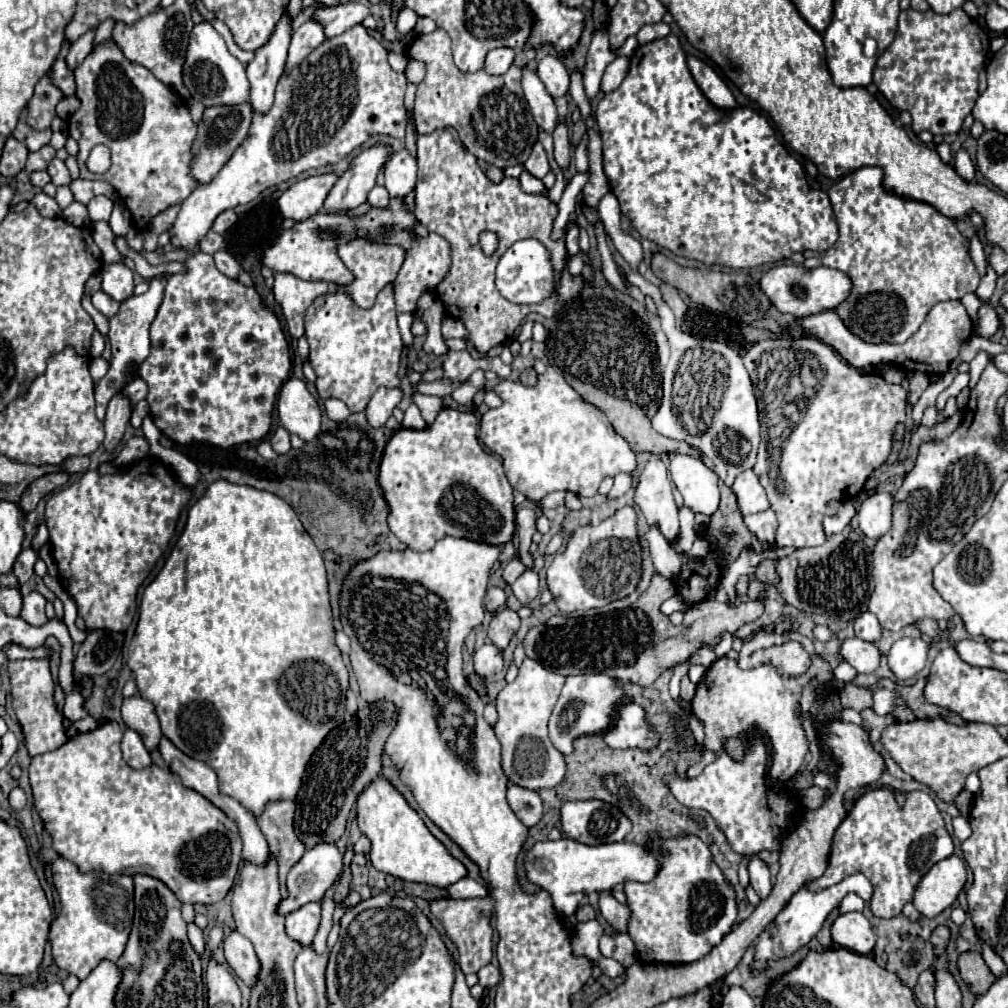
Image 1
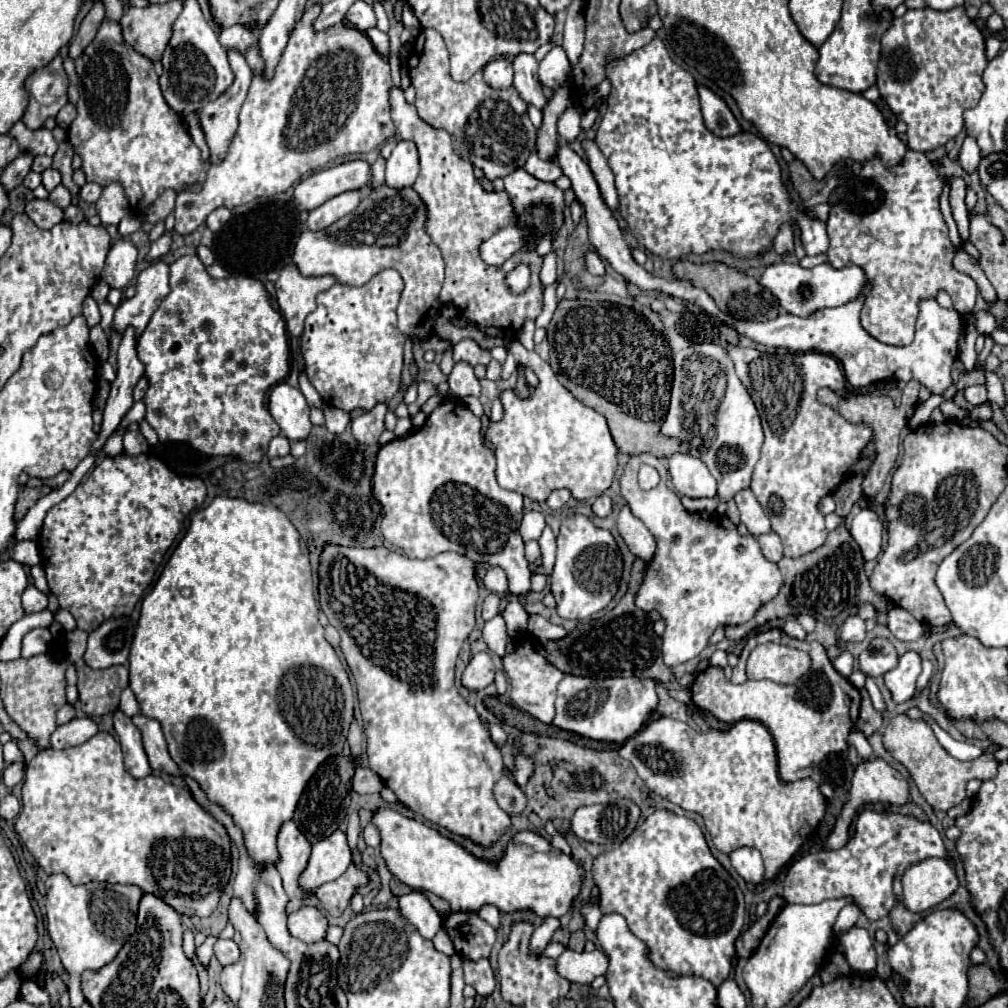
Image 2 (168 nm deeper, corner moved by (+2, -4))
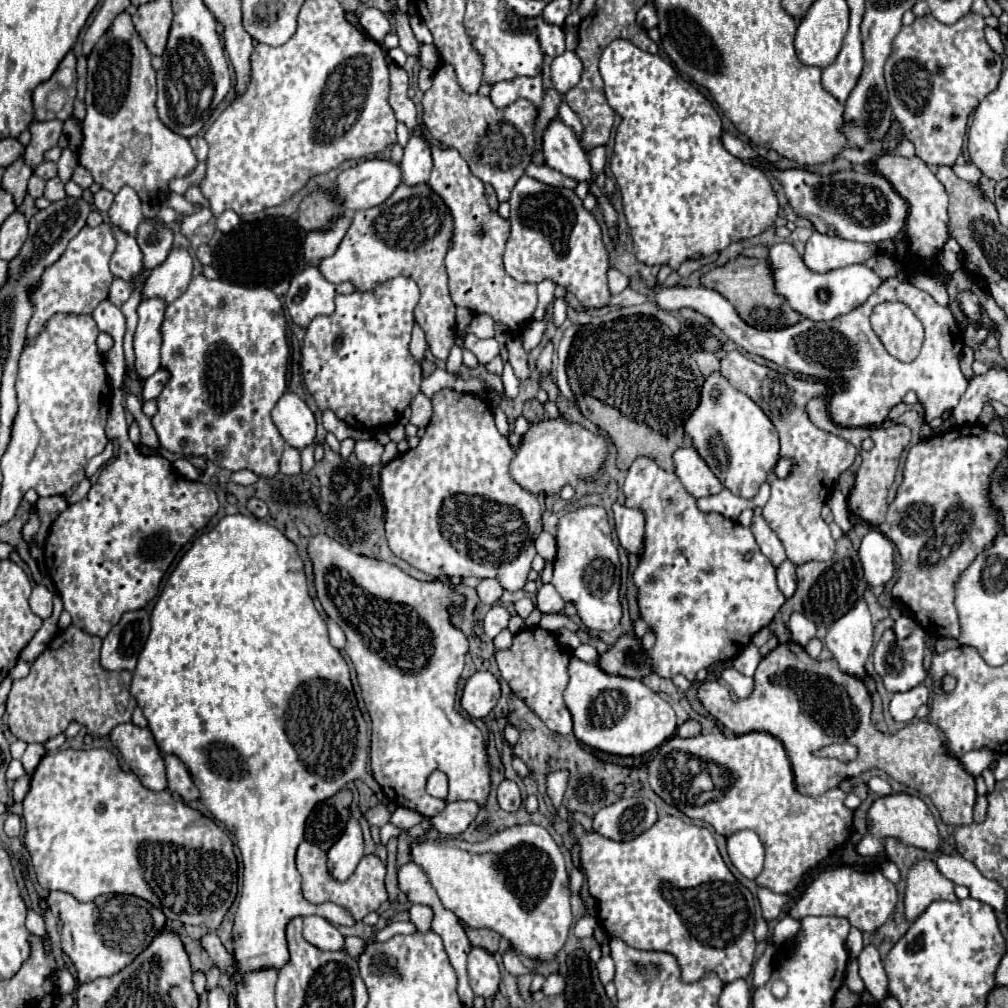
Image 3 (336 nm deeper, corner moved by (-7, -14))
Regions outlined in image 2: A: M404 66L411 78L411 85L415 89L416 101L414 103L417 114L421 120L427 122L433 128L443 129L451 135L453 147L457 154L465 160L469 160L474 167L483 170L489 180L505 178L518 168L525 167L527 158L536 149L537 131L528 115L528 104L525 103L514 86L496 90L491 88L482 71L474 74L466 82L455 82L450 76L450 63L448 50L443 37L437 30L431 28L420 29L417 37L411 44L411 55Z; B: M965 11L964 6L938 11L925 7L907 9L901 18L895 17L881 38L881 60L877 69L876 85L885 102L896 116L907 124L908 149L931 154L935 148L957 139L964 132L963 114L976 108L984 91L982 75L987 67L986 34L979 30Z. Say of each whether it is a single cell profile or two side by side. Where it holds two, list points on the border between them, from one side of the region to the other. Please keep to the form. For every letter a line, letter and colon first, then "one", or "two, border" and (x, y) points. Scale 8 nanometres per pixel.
A: one
B: one

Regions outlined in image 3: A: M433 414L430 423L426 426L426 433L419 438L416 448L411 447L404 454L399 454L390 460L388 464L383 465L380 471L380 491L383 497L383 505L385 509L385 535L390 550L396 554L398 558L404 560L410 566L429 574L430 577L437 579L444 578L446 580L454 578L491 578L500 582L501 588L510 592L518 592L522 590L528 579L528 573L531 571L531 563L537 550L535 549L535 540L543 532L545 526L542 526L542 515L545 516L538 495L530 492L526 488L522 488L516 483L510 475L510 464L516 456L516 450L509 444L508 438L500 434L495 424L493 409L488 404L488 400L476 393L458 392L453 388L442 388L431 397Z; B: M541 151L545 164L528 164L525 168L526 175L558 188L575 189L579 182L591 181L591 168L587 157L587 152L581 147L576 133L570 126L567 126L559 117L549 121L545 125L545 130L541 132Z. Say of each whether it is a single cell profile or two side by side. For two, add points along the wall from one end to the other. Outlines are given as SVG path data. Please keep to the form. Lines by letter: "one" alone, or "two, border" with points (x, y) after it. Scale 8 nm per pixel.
A: one
B: two, border (545, 164), (565, 175), (573, 177), (578, 182)

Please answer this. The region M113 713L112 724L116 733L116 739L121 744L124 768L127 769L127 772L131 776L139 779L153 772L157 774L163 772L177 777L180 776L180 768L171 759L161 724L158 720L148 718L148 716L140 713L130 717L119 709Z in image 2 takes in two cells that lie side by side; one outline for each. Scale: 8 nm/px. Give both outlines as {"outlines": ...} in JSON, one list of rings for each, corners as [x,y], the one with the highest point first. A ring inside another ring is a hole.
{"outlines":[[[[117,709],[113,712],[113,727],[116,739],[121,744],[124,768],[134,778],[143,778],[153,773],[142,743],[141,732],[132,722],[132,717]]],[[[140,713],[132,716],[132,722],[141,732],[142,743],[152,771],[157,774],[163,772],[180,776],[180,768],[171,759],[160,722]]]]}

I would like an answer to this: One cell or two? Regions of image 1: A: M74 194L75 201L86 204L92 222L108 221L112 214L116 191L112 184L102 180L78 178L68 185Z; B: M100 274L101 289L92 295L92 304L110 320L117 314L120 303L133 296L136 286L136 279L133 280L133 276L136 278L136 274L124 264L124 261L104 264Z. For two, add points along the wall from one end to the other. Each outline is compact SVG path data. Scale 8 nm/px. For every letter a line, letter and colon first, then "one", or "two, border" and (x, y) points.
A: two, border (114, 200), (102, 194), (96, 195), (87, 204)
B: two, border (101, 288), (110, 296), (119, 303)

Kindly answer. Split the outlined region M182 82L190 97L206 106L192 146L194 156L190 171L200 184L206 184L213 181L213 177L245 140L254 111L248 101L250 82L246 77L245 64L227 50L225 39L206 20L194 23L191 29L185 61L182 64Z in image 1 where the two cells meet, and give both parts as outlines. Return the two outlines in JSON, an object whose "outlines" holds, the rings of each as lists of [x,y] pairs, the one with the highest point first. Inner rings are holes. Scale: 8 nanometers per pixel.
{"outlines":[[[[206,20],[194,23],[191,29],[185,61],[182,64],[182,82],[190,97],[206,107],[232,106],[250,100],[250,82],[246,77],[245,64],[227,50],[225,39]]],[[[250,102],[232,106],[220,105],[205,107],[203,119],[198,125],[198,132],[192,146],[193,161],[190,173],[200,184],[213,181],[213,177],[225,166],[241,142],[245,140],[251,127],[253,108]]]]}

